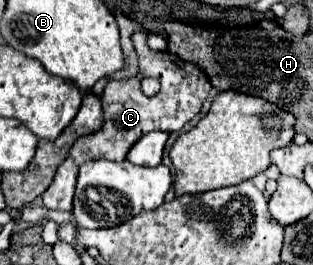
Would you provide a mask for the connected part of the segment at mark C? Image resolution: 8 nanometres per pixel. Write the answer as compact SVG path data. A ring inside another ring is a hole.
M136 30L132 36L140 72L136 78L130 80L110 80L102 94L102 110L104 110L104 124L98 132L88 134L84 138L78 138L72 146L68 158L60 164L54 182L44 192L44 206L48 208L60 208L60 210L72 210L72 198L74 198L74 184L78 178L78 168L88 160L98 158L110 158L110 160L124 160L130 152L132 144L136 144L144 134L162 130L162 132L178 132L186 122L190 122L202 108L204 100L210 94L210 82L204 72L198 72L194 64L188 64L180 60L178 56L172 56L170 52L154 52L146 44L146 30ZM142 78L158 78L162 88L156 96L148 98L140 90Z

